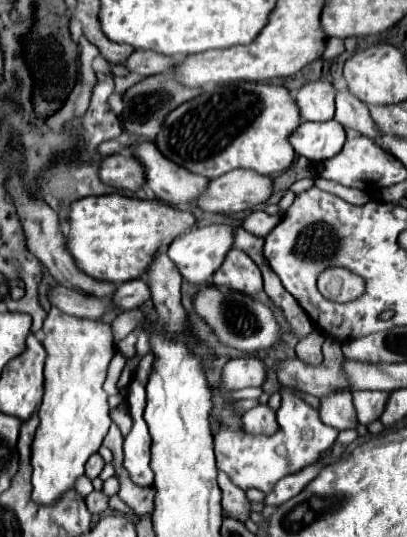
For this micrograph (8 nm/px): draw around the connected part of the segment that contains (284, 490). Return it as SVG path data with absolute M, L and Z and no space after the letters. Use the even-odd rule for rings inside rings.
M313 463L313 465L301 469L301 471L293 473L293 475L287 475L287 477L279 479L279 481L275 483L273 491L265 495L263 505L275 505L275 507L277 507L279 503L285 503L287 499L295 497L295 495L317 475L319 469L321 469L321 463Z

